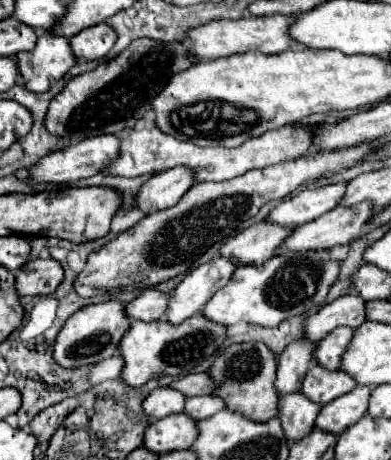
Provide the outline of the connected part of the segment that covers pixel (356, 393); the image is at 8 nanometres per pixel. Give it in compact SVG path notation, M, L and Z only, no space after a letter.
M355 386L355 390L343 394L341 398L335 398L335 402L325 404L315 420L315 426L333 434L341 434L343 430L347 430L347 426L353 426L367 414L369 394L369 386Z

